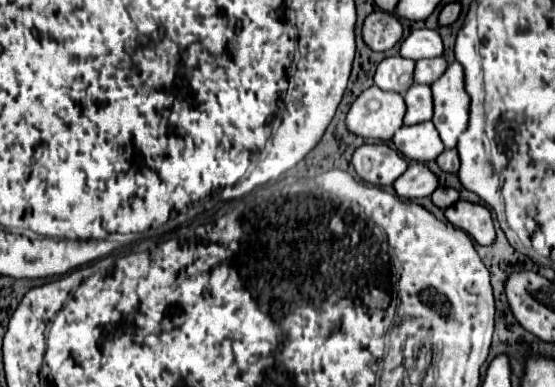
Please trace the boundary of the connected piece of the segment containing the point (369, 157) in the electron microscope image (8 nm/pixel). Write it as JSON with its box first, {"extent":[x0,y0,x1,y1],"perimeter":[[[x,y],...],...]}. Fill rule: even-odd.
{"extent":[352,144,408,186],"perimeter":[[[386,144],[360,146],[354,152],[352,164],[364,182],[376,186],[392,186],[394,180],[400,178],[408,168],[408,160],[404,160],[396,150]]]}

